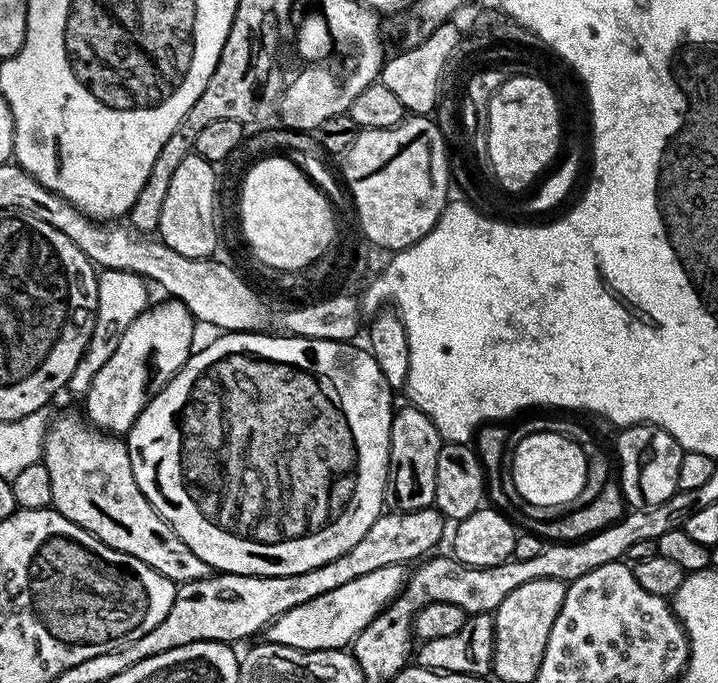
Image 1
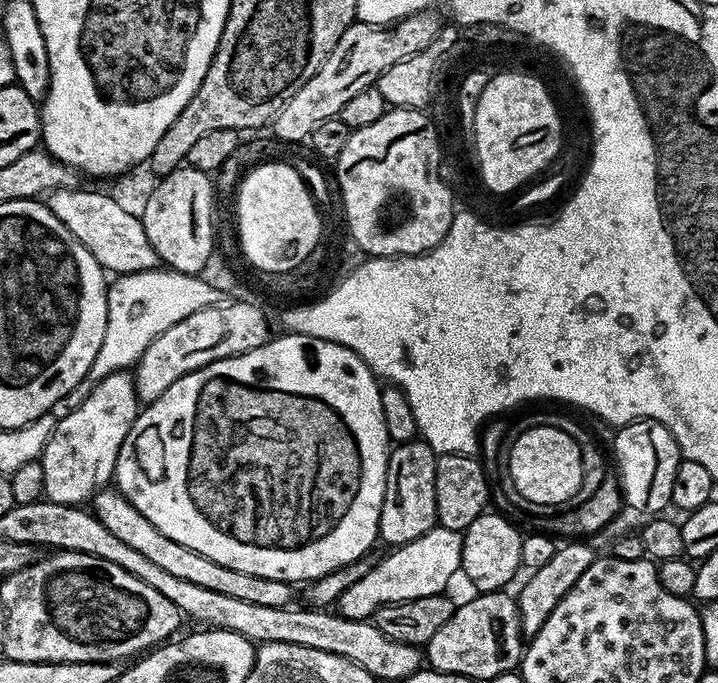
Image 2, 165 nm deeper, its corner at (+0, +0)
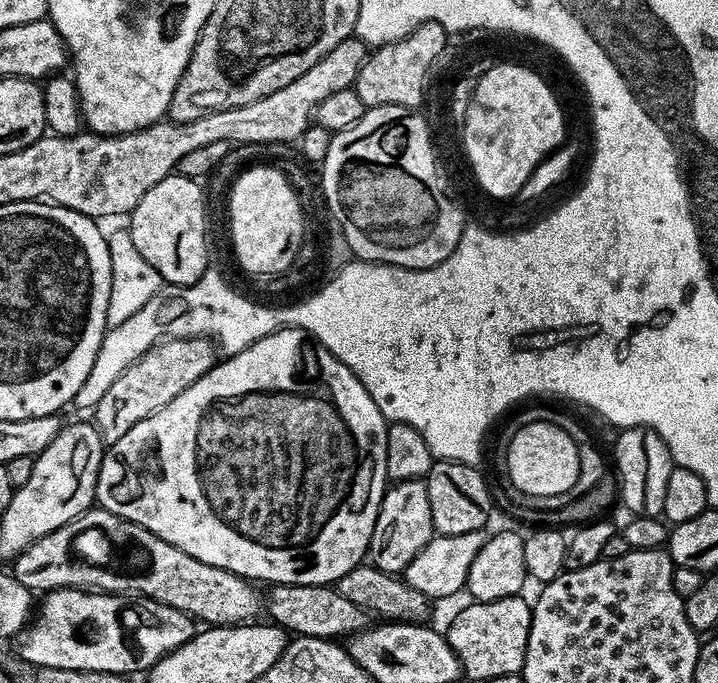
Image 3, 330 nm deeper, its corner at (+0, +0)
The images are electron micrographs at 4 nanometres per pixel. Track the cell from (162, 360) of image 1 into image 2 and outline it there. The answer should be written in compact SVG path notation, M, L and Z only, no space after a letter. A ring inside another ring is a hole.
M125 370L102 378L102 382L98 382L94 386L94 390L90 390L90 398L86 398L86 402L82 402L82 406L78 406L78 410L64 412L57 419L56 429L52 431L52 437L46 442L44 454L39 459L42 474L46 476L46 482L44 483L46 499L59 504L80 506L91 501L96 493L107 485L104 483L107 480L109 483L113 479L118 450L122 446L126 434L132 429L132 423L136 421L138 415L136 404L138 405L136 382L133 373Z

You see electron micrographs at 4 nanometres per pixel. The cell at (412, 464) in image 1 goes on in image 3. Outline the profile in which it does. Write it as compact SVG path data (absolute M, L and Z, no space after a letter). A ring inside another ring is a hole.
M402 480L393 483L385 491L378 518L374 522L374 534L368 543L370 562L378 570L393 574L403 573L410 562L432 541L434 529L430 518L430 494L424 480Z

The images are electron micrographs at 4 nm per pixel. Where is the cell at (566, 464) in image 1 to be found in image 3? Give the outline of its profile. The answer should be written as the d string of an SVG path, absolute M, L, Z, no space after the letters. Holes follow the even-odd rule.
M545 420L524 422L521 425L521 428L513 434L512 441L508 444L507 483L511 487L522 490L526 494L534 494L537 498L568 492L570 486L574 486L574 482L580 473L578 450L576 449L576 443L570 438L570 434L566 434L566 430L562 430Z

